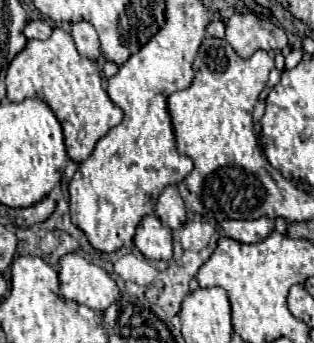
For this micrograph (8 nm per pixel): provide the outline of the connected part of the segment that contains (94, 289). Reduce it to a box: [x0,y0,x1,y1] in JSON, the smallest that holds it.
[60,253,122,311]

